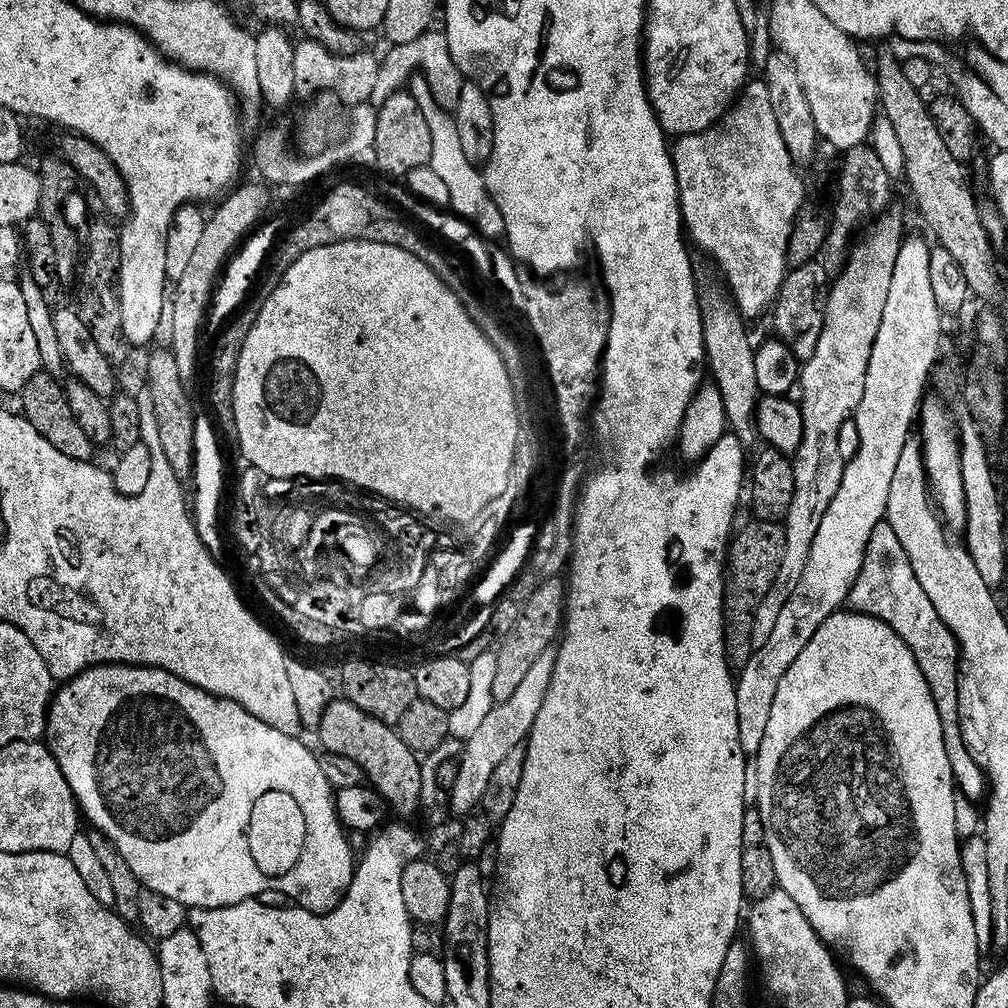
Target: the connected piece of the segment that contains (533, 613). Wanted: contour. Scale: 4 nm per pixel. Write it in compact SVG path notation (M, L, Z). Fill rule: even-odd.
M563 579L545 580L534 590L530 602L524 604L522 618L518 626L502 642L504 649L496 652L498 675L494 677L494 698L497 704L510 702L518 691L518 686L526 679L526 674L534 667L534 662L542 658L557 643L566 623L566 584Z

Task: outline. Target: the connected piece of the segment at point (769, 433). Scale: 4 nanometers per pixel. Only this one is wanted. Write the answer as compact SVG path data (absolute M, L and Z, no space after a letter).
M771 339L762 347L755 356L755 366L757 367L758 386L763 395L763 399L760 401L760 405L756 407L756 430L761 441L767 447L776 449L777 452L785 454L794 454L802 446L802 440L804 438L804 423L802 422L802 410L799 403L795 399L783 400L782 397L786 395L791 389L792 391L797 387L799 383L799 375L802 371L801 363L796 356L788 348L784 341L779 339Z

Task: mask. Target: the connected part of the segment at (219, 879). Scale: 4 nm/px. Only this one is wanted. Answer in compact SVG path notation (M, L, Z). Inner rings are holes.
M101 664L98 668L89 668L82 675L75 676L73 680L67 681L61 688L64 689L61 692L59 689L55 693L52 707L48 710L48 730L46 736L50 741L52 753L56 755L56 761L62 770L62 774L66 774L66 782L76 796L76 802L80 805L83 819L87 823L89 820L92 823L91 827L95 831L106 834L106 838L110 838L110 842L114 842L118 854L122 854L122 858L126 858L130 870L134 870L134 874L140 879L141 884L144 885L147 891L166 894L166 898L174 898L174 902L182 902L189 910L194 908L229 908L247 900L267 897L264 896L267 892L281 892L282 895L289 896L292 899L289 901L293 905L303 906L308 912L317 914L333 912L344 901L344 895L350 890L350 886L352 885L352 875L356 872L358 860L351 850L350 842L348 841L349 833L346 831L344 823L340 821L339 814L336 813L334 789L330 786L330 782L326 782L326 774L322 774L320 756L317 753L312 753L303 744L303 739L291 736L290 734L282 734L282 730L274 730L274 726L266 726L266 722L254 718L254 714L250 714L242 706L238 706L229 700L222 700L218 696L211 696L206 690L202 690L198 686L194 686L190 682L186 682L182 678L178 678L161 668L132 668L128 664Z

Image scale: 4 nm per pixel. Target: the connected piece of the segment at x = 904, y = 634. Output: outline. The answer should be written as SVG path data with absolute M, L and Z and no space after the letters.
M887 522L879 524L870 538L870 546L866 550L866 558L862 562L862 570L848 596L847 607L851 611L881 620L914 654L922 674L932 691L934 702L938 706L938 718L942 718L942 734L946 742L946 754L950 758L952 777L956 780L959 795L966 799L980 802L989 791L988 777L970 758L970 750L966 750L966 742L960 729L958 714L958 678L960 677L960 647L954 634L938 618L938 610L934 610L930 598L926 598L926 590L922 590L918 578L914 578L914 570L910 566L910 558L906 558L906 550L902 550L902 542L890 530Z

